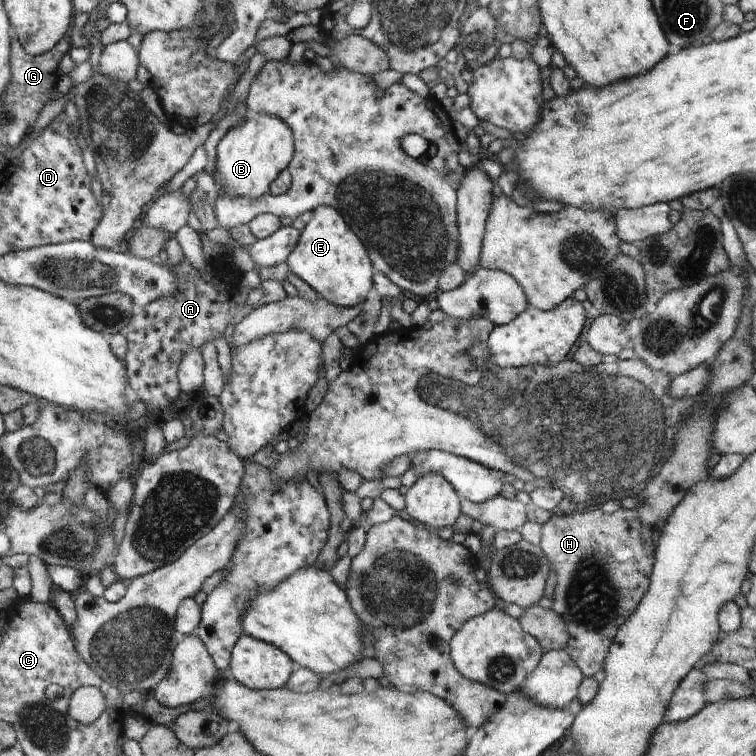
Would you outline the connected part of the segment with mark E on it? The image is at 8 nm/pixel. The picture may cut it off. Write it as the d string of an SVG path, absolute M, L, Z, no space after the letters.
M322 205L311 213L311 219L300 233L286 263L290 271L331 304L343 307L360 305L372 288L373 261L368 250L341 213L328 205Z

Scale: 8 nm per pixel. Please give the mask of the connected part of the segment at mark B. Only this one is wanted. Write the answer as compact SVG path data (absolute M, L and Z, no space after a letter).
M247 113L245 120L229 129L216 148L217 162L212 176L220 192L249 199L268 193L273 180L282 171L290 170L296 156L294 132L289 124L268 113Z

